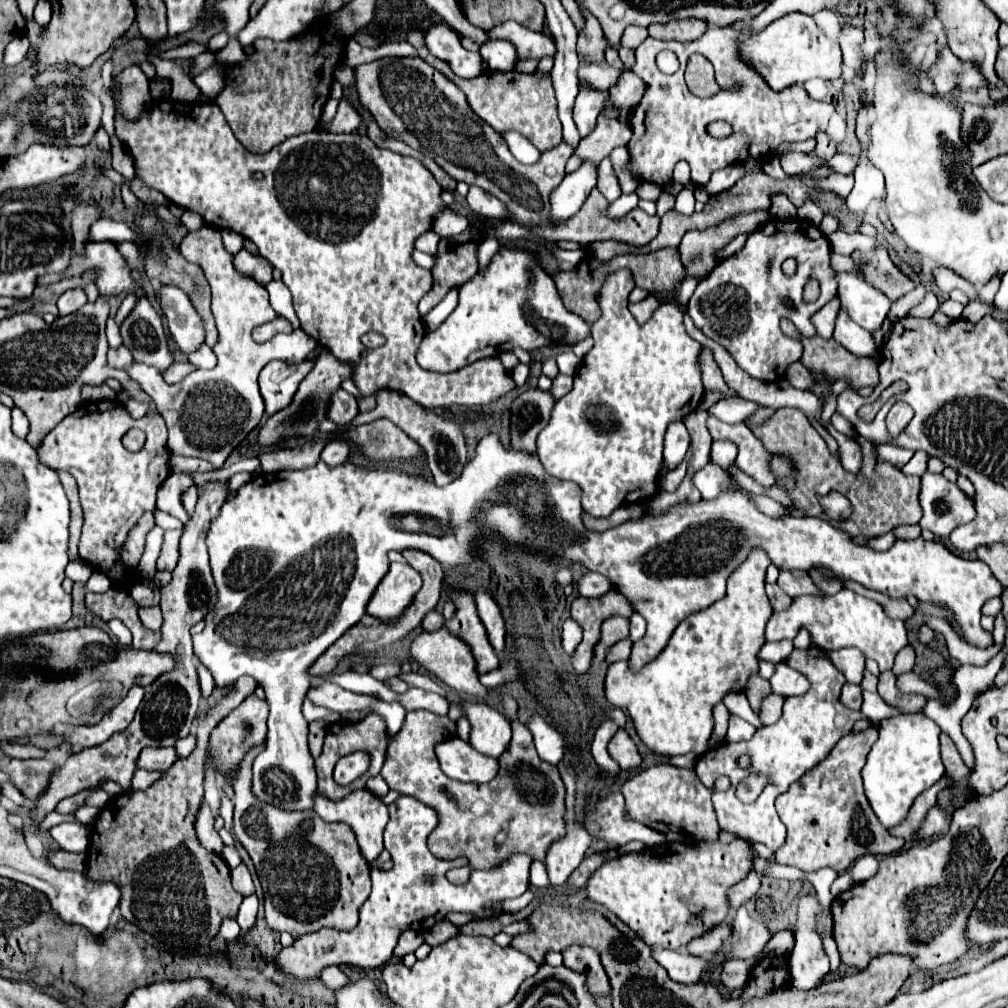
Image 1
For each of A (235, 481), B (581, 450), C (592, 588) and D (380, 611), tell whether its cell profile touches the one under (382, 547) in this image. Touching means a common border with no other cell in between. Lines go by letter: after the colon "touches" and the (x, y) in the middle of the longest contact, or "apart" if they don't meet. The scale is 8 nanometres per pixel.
A: touches (241, 486)
B: touches (562, 479)
C: touches (605, 576)
D: touches (376, 586)

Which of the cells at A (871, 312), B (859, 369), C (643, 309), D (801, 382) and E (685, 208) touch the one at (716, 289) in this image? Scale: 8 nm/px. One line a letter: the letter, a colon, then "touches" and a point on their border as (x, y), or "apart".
A: touches (836, 284)
B: touches (802, 343)
C: apart
D: touches (789, 365)
E: apart

